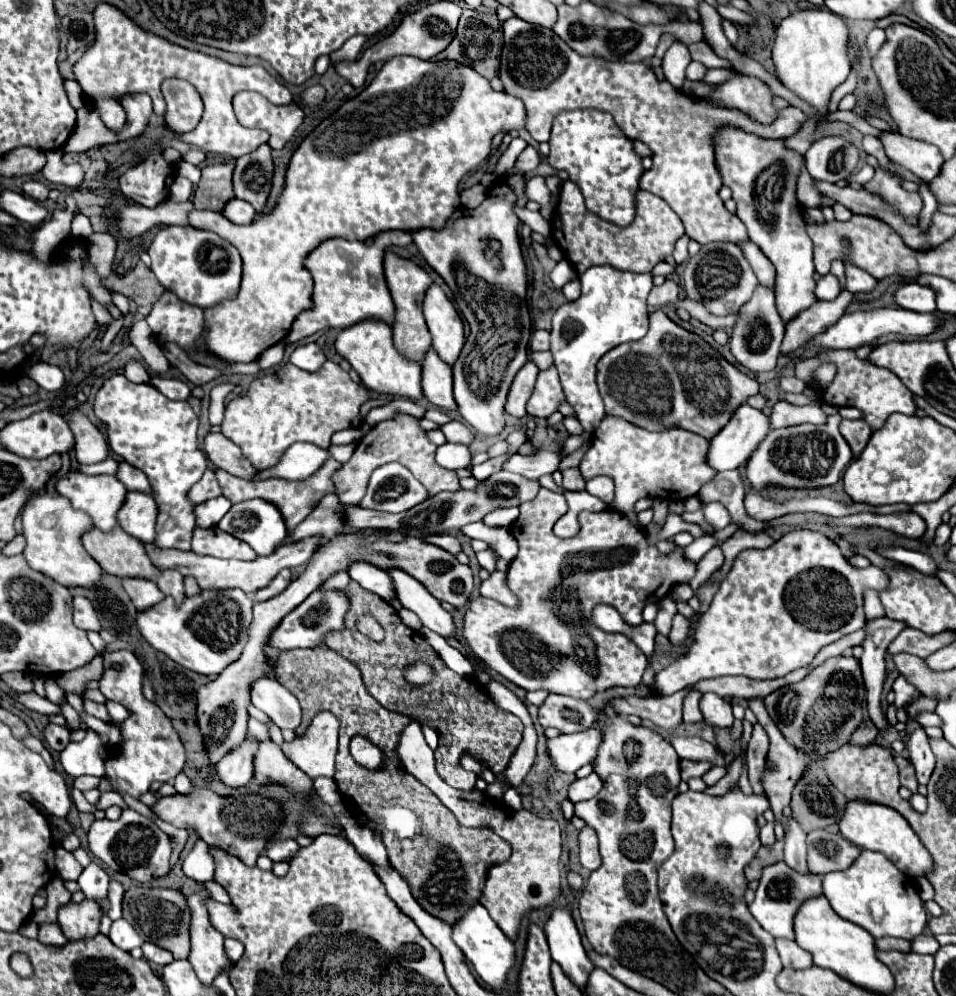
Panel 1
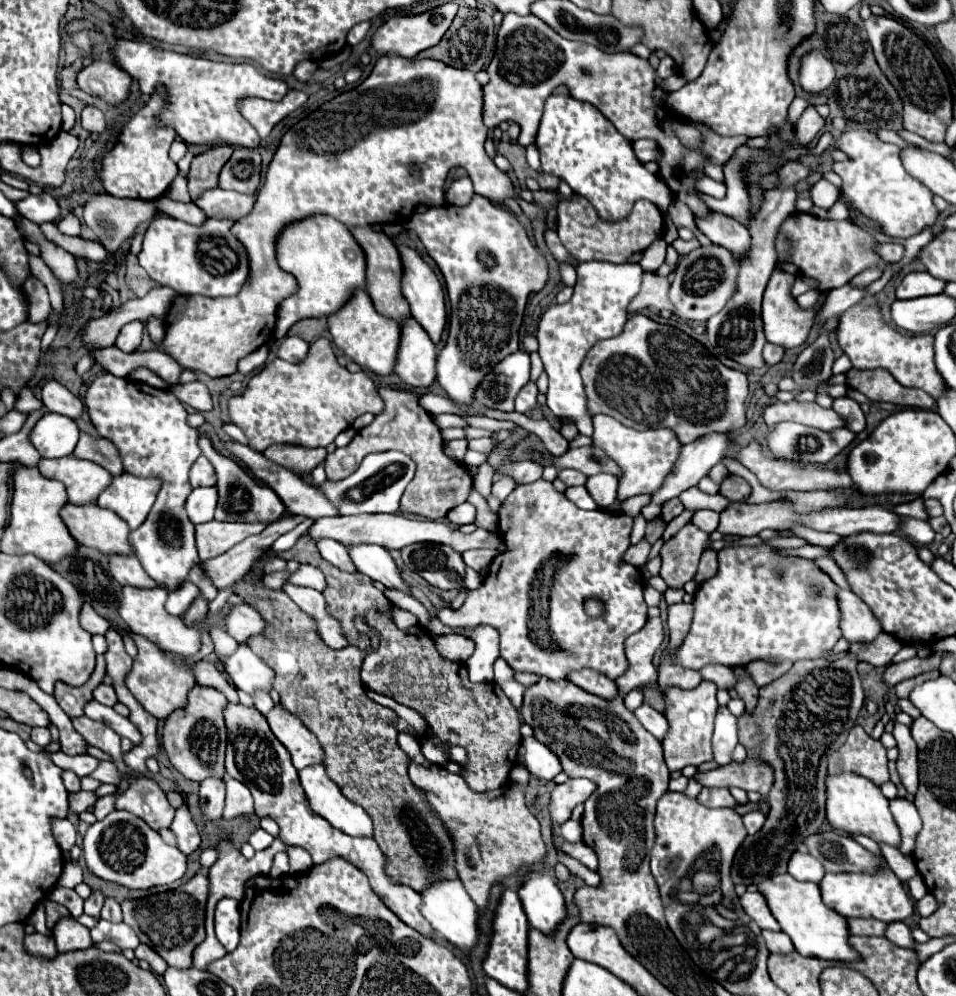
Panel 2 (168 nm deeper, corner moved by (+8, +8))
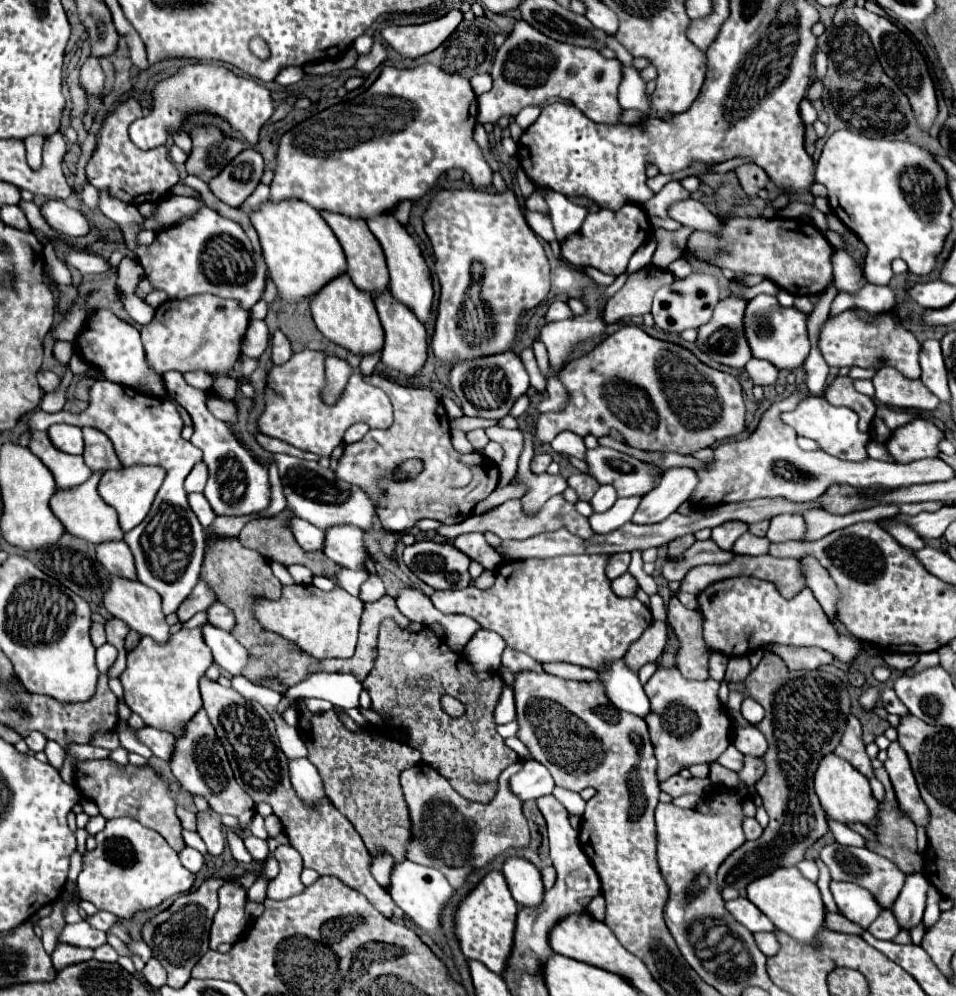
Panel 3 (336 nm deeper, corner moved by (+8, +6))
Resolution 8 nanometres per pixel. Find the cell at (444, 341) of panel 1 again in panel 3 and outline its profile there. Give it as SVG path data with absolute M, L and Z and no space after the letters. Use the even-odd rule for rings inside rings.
M381 213L381 217L369 217L367 227L371 229L371 233L377 237L377 241L383 247L383 253L387 259L387 269L389 269L389 291L391 291L391 295L397 301L409 305L409 309L425 323L431 315L433 285L431 285L429 267L421 255L419 245L407 233L407 229L393 217L393 213Z

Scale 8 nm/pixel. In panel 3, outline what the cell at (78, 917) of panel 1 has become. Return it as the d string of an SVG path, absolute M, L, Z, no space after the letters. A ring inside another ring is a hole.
M59 943L57 949L53 951L51 959L53 959L55 969L61 971L61 969L65 969L69 965L77 965L77 963L83 963L83 961L93 959L93 951L91 949L81 949L81 947Z

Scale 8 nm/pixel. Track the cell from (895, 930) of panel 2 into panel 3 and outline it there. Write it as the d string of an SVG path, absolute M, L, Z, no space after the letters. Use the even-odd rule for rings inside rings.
M885 909L867 929L873 937L877 939L885 939L885 941L891 941L897 933L899 933L899 927L897 927L897 921L893 917L893 913L889 909Z

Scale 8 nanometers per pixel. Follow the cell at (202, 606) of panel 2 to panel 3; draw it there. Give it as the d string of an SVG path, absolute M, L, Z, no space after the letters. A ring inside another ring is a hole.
M201 627L181 629L169 637L165 645L157 645L151 637L143 637L127 655L127 669L121 673L127 707L137 713L149 727L181 737L187 721L203 707L199 695L199 679L213 663L213 655L201 637Z

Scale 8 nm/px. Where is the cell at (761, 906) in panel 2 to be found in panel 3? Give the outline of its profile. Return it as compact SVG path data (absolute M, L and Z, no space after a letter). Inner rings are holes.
M745 897L727 901L725 903L725 909L733 915L735 921L739 921L741 925L745 925L751 933L757 933L757 931L773 931L775 929L775 925L749 899L745 899Z

